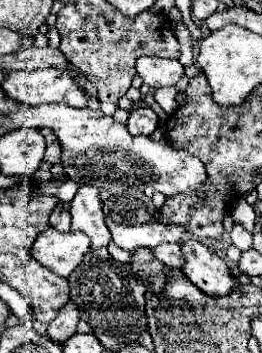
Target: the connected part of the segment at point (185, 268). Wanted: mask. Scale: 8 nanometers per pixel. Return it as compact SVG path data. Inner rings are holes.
M188 239L186 243L182 243L182 257L184 257L184 265L182 265L182 273L206 295L228 295L232 291L232 285L236 285L236 281L232 279L232 275L228 273L228 265L212 251L208 249L204 243Z

